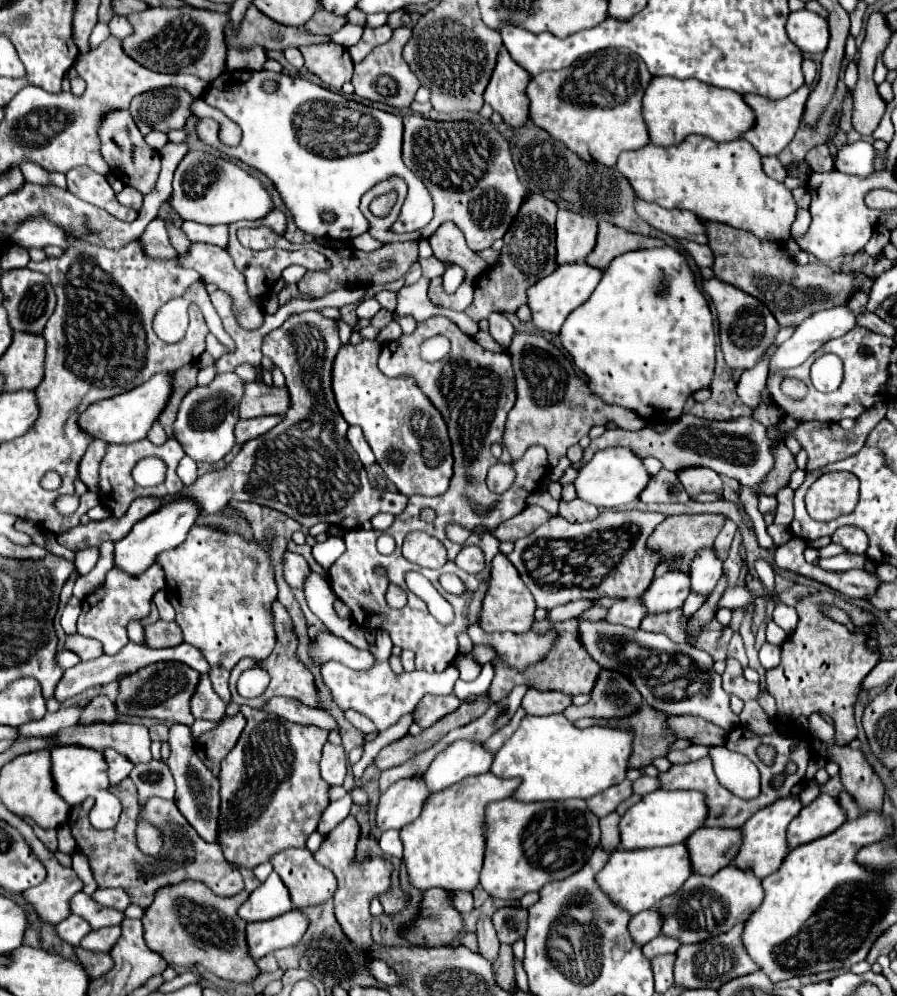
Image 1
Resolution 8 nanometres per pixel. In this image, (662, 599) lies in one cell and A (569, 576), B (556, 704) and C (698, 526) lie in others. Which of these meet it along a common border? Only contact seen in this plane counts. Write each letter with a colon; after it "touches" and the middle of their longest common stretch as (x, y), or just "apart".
A: touches (647, 587)
B: apart
C: touches (679, 570)

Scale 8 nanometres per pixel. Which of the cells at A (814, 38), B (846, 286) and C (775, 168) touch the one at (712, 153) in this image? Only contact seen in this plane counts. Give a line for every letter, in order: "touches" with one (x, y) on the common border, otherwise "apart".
A: apart
B: touches (741, 228)
C: touches (768, 174)

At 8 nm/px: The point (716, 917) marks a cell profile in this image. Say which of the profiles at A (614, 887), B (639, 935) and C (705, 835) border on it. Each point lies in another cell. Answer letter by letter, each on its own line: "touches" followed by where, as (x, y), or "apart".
A: touches (675, 891)
B: touches (661, 921)
C: touches (712, 874)

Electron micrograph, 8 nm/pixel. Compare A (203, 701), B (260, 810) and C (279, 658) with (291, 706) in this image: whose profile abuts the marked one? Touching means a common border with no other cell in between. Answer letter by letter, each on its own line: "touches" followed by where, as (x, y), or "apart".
A: apart
B: touches (293, 721)
C: touches (293, 698)

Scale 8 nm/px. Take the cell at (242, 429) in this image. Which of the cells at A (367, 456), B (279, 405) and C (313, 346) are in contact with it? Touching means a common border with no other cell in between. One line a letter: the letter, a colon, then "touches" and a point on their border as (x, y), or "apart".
A: apart
B: touches (260, 416)
C: touches (263, 434)

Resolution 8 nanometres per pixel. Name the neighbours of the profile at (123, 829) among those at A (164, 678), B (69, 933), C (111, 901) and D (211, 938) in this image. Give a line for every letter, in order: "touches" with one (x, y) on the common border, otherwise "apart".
A: apart
B: apart
C: touches (117, 887)
D: touches (198, 881)

